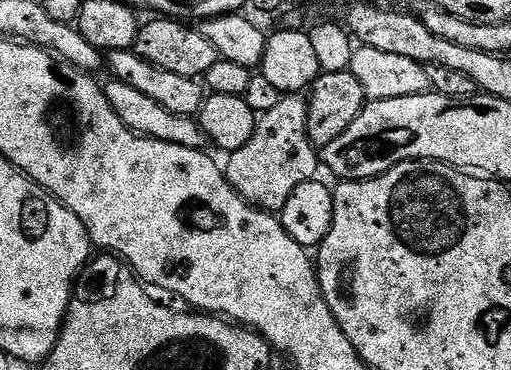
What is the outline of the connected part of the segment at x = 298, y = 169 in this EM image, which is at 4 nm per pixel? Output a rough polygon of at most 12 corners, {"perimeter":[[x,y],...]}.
{"perimeter":[[285,95],[260,112],[225,179],[280,213],[318,178],[309,104]]}

